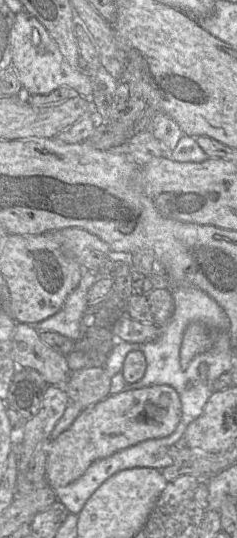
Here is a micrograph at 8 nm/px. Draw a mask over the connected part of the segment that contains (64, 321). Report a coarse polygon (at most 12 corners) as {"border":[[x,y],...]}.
{"border":[[85,271],[62,309],[35,325],[38,331],[80,339],[88,292],[97,280]]}

